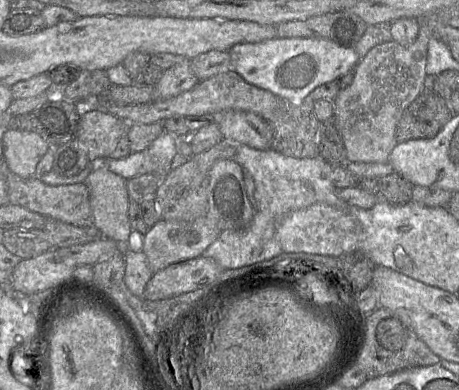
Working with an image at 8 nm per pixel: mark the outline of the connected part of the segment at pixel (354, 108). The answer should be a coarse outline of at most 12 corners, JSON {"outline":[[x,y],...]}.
{"outline":[[429,39],[373,47],[334,99],[346,162],[387,163]]}

